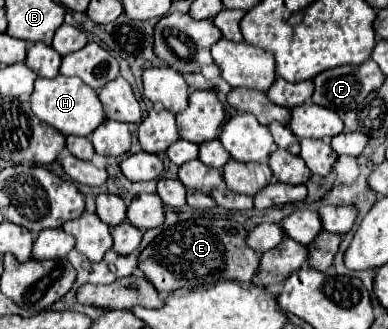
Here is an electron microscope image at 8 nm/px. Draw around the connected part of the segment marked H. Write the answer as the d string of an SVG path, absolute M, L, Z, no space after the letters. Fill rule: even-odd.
M58 74L56 78L36 78L34 82L34 92L32 92L32 110L34 114L54 126L56 130L60 130L64 136L90 136L102 122L104 122L104 110L102 104L98 100L98 94L86 86L84 82L80 82L80 78L68 78Z

